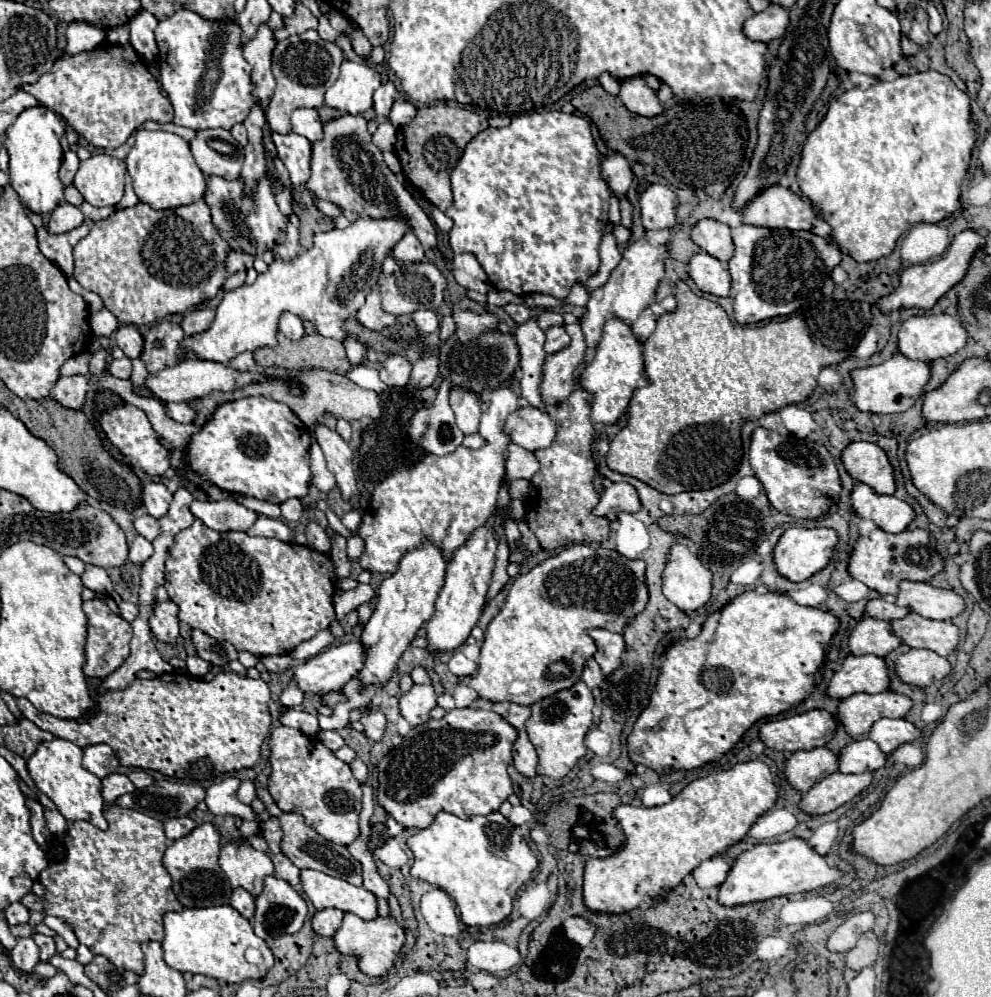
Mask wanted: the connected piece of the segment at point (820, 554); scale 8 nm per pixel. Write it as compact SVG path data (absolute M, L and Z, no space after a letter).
M790 527L790 529L784 531L778 545L774 547L776 569L784 577L788 577L790 581L806 581L830 563L836 545L838 545L838 533L834 529L826 529L826 527L814 527L814 529Z

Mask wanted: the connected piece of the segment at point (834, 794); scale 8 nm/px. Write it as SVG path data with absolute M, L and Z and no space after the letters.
M840 771L832 773L802 795L800 809L808 815L830 813L836 807L848 803L864 789L868 789L870 783L872 783L872 773L860 773L860 775L846 775Z

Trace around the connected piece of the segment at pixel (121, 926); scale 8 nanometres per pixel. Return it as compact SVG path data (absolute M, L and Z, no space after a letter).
M112 805L104 813L104 817L108 819L110 825L108 831L100 831L98 827L86 821L76 821L70 825L68 833L64 835L66 857L44 869L38 879L46 887L44 913L66 919L72 925L78 941L86 945L94 955L104 955L116 967L142 975L144 955L140 951L140 943L162 941L164 939L162 915L168 911L182 909L180 901L172 893L172 879L162 865L166 843L170 841L164 835L162 821L152 819L140 811Z

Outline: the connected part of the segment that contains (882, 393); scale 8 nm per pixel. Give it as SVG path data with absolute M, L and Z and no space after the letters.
M894 353L888 361L876 365L876 367L854 369L850 375L854 381L852 401L860 411L902 413L902 411L910 409L916 403L916 399L922 395L924 385L930 379L930 363L924 363L918 359L908 359L906 355Z

